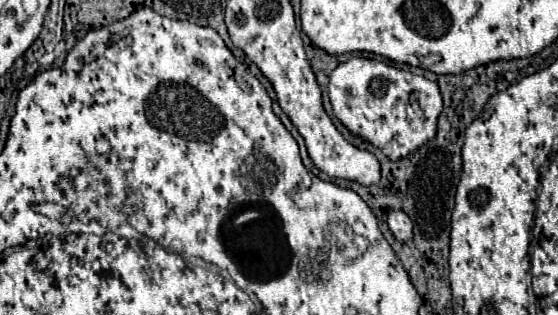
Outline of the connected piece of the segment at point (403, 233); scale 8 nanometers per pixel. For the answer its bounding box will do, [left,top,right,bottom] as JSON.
[388,211,412,241]

